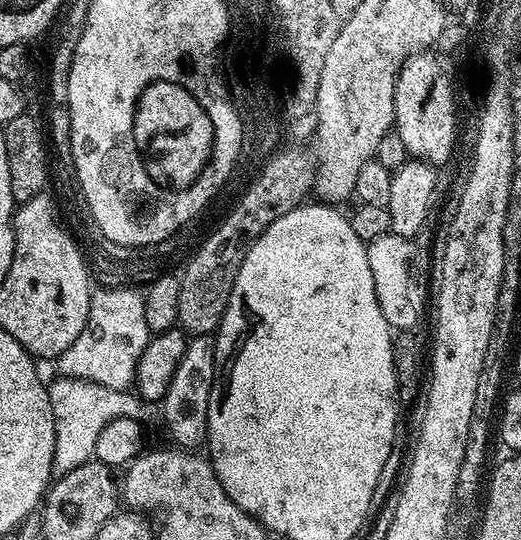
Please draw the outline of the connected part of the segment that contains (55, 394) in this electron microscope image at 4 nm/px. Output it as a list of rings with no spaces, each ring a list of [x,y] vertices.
[[[57,377],[58,380],[50,382],[48,395],[50,396],[51,412],[54,416],[55,424],[55,450],[52,461],[52,472],[57,477],[68,474],[75,470],[80,464],[93,459],[97,446],[98,435],[106,424],[112,419],[130,418],[140,421],[149,421],[149,417],[154,410],[153,405],[145,401],[140,395],[130,390],[118,390],[106,387],[106,385],[94,384],[93,381],[86,381],[84,378]]]

